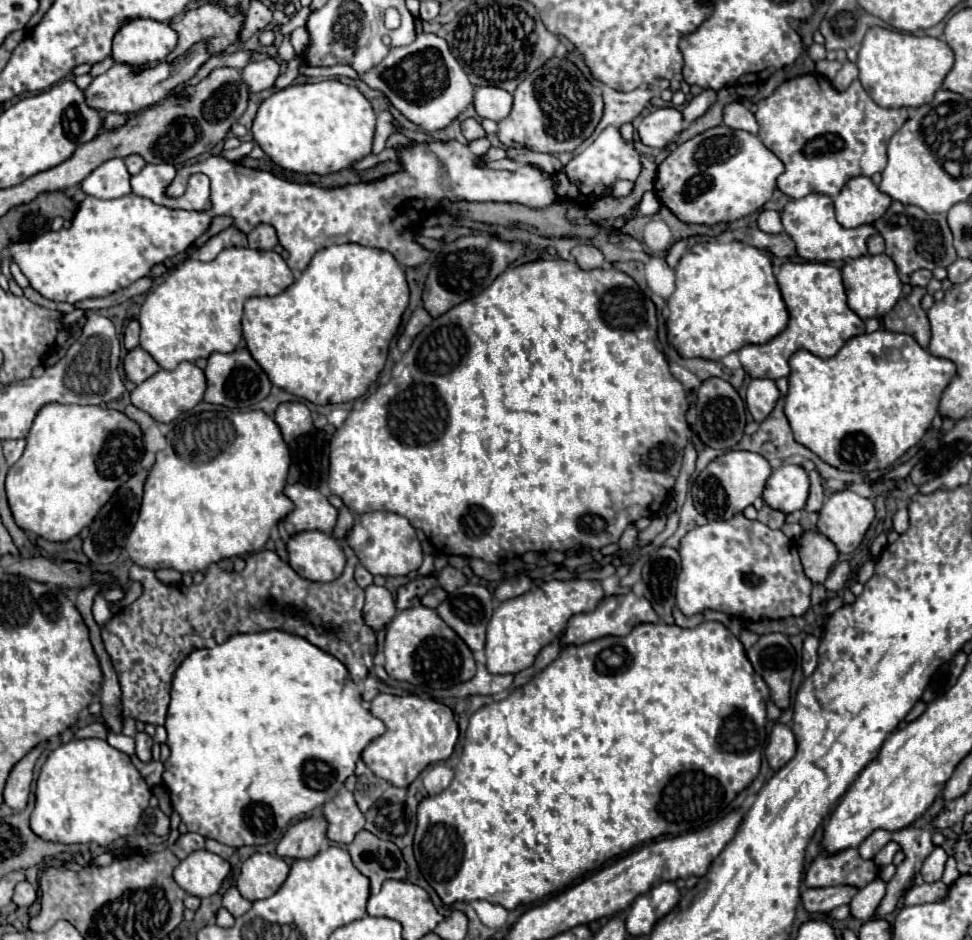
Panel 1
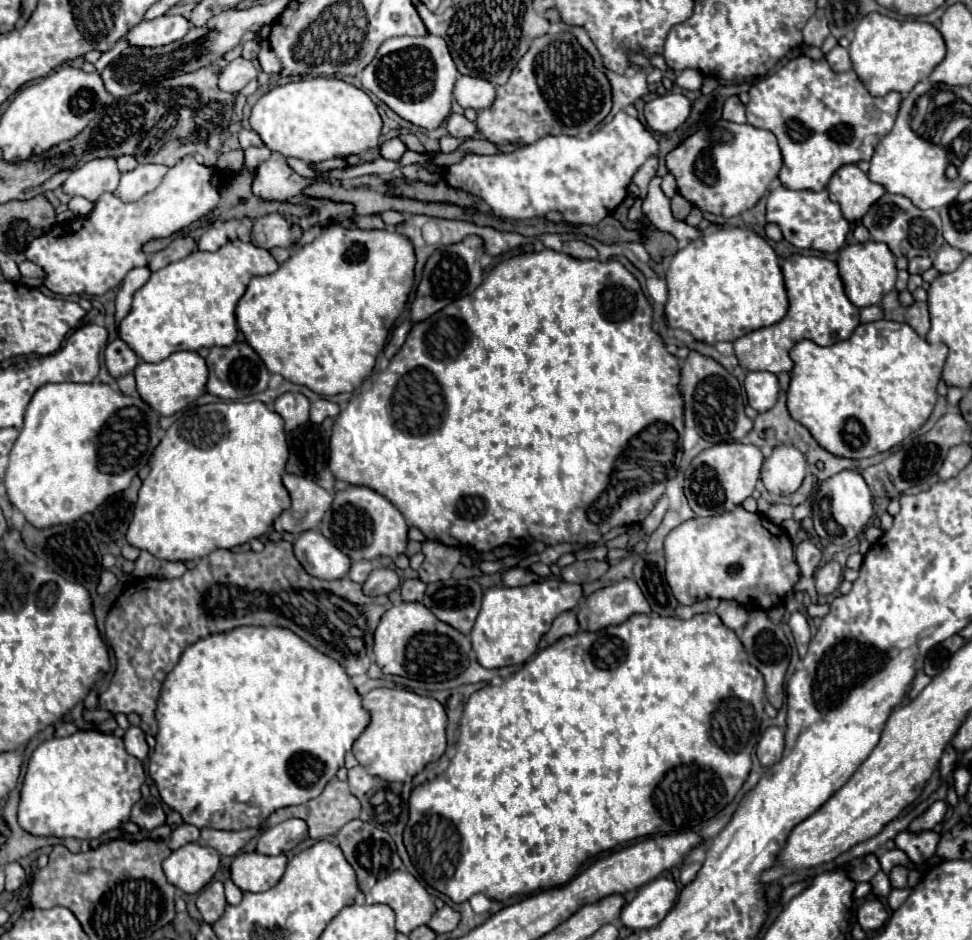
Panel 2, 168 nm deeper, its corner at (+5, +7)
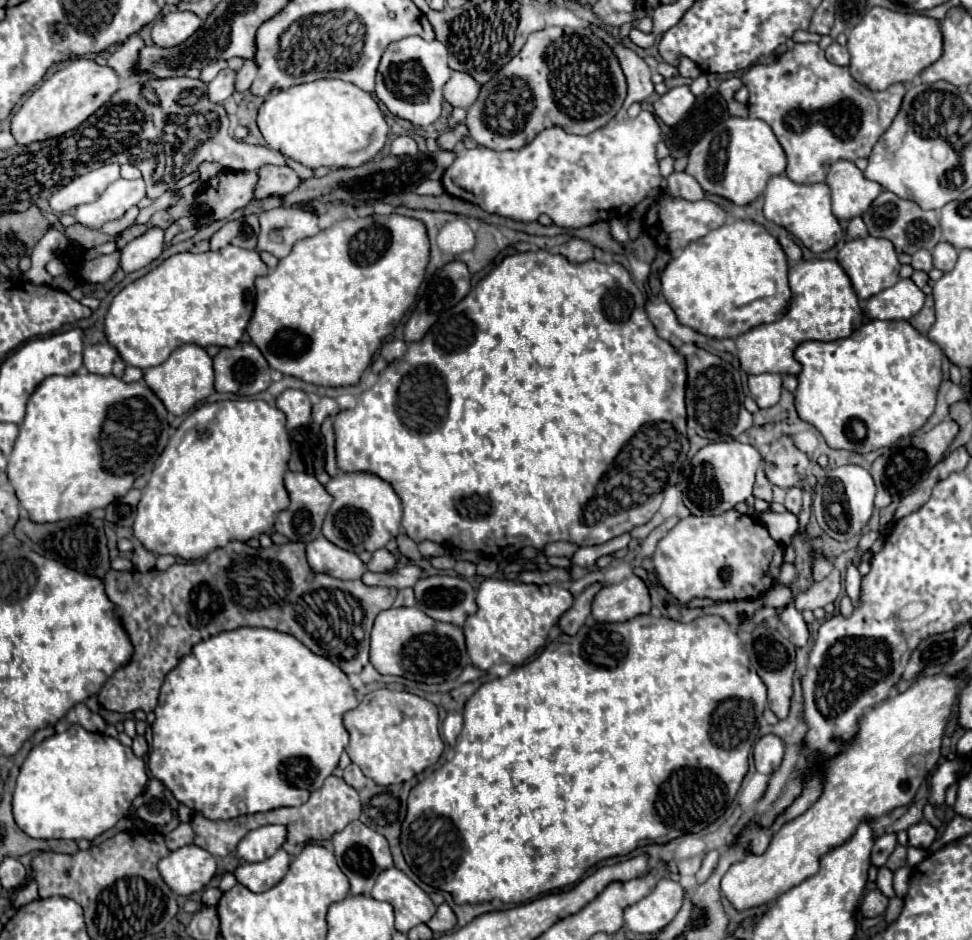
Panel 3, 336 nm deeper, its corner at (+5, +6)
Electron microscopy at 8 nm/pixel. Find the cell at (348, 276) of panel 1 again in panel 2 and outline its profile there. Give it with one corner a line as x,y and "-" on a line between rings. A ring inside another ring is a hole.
333,225
293,253
275,273
251,279
237,305
237,325
271,373
279,373
287,381
305,385
319,395
353,391
371,373
377,353
383,349
413,289
413,243
405,235
389,229
347,229

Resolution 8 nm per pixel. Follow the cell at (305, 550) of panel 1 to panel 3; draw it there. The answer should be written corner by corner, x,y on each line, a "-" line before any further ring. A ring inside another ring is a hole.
323,536
313,540
313,544
307,544
307,560
315,572
337,576
341,580
361,578
367,570
357,554
337,548

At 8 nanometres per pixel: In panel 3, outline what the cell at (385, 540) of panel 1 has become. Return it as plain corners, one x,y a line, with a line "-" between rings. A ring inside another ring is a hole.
355,472
355,474
339,474
331,478
325,490
333,496
333,504
323,524
323,536
329,542
333,542
343,550
359,554
361,550
369,550
369,552
381,550
389,540
397,538
403,518
403,508
391,484
367,472

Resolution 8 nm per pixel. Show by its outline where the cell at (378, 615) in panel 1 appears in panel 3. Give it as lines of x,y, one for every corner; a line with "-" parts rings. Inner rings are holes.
377,550
377,552
373,552
373,558
367,564
367,568
373,572
389,572
395,568
395,558
387,550

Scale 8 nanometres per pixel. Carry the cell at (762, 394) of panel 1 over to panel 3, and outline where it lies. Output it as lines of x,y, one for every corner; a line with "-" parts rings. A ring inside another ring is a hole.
781,374
749,376
749,392
759,408
771,408
781,396

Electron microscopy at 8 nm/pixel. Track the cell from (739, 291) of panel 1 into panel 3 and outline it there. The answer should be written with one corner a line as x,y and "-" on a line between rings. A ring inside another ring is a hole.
735,222
711,230
707,236
691,242
677,258
673,258
661,274
663,296
677,314
679,324
693,328
709,338
735,338
759,324
779,320
791,300
787,282
787,256
781,250
777,238
753,222

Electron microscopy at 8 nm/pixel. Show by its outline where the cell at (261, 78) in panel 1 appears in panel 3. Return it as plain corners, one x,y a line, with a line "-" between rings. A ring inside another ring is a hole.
223,68
209,82
209,98
211,98
211,102
227,100
235,92
235,78
237,78
237,74
231,68

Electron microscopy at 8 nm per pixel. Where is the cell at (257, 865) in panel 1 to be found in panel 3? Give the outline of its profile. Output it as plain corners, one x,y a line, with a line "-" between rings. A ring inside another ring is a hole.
281,848
263,862
241,862
233,874
237,882
247,886
251,892
265,892
285,876
287,868
289,868
289,854

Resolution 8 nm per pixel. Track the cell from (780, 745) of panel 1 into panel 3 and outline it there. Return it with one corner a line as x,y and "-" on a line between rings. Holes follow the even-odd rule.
765,734
753,748
753,760
755,760
757,772
761,774
775,772
783,762
783,754
785,754
783,740
779,736

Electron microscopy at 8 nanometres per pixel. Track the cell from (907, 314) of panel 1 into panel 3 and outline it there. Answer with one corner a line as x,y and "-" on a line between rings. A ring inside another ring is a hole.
927,296
925,298
925,306
921,308
919,314
915,314
913,318
909,318
909,324
921,332
921,334
927,334
927,330
931,328
931,324
935,322
935,312
933,312
933,298

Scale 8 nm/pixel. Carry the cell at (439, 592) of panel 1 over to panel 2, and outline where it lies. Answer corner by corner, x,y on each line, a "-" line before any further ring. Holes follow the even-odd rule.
407,579
401,583
403,601
421,601
423,593
425,593
425,583
421,579

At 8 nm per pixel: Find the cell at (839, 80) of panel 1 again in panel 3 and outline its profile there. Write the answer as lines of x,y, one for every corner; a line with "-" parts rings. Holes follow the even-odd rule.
833,42
833,44
825,50
825,54
827,54
827,60
829,60
829,62
833,62
833,64
837,64
837,66
849,66
849,52
847,52
843,46
839,46
837,42

